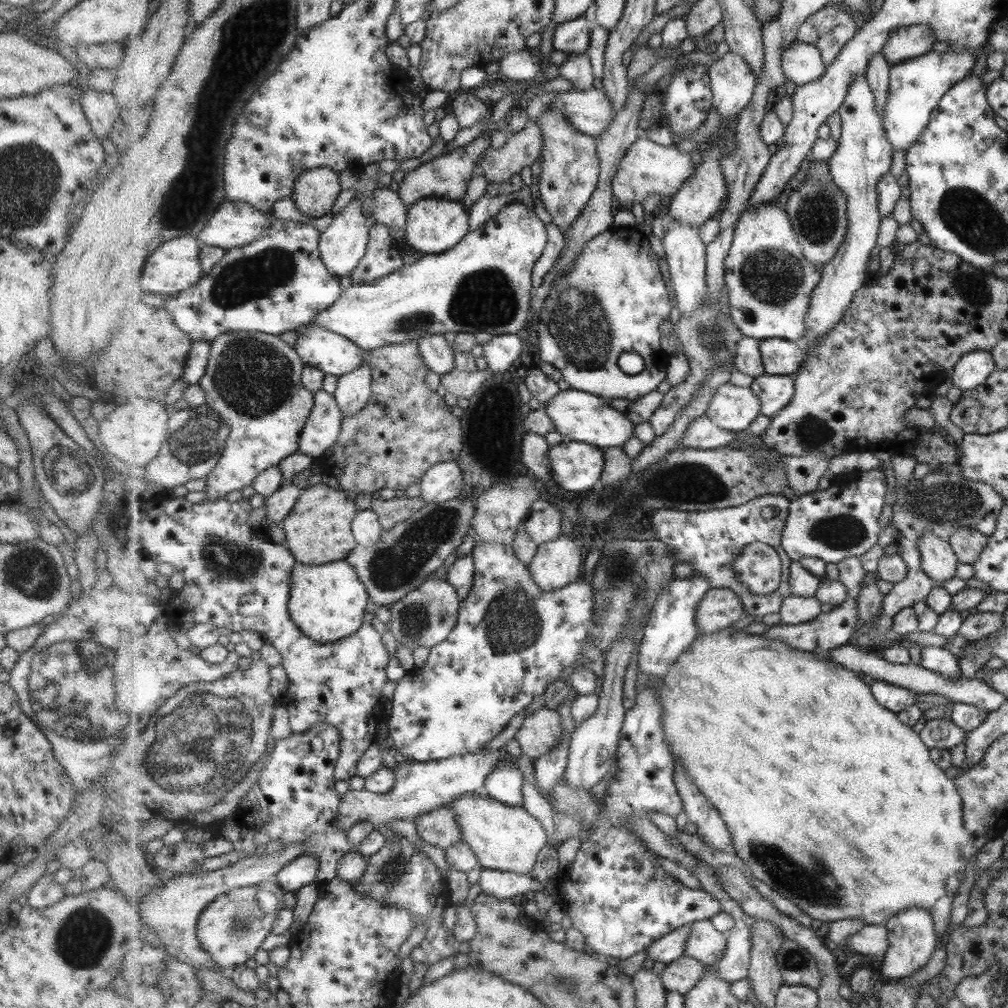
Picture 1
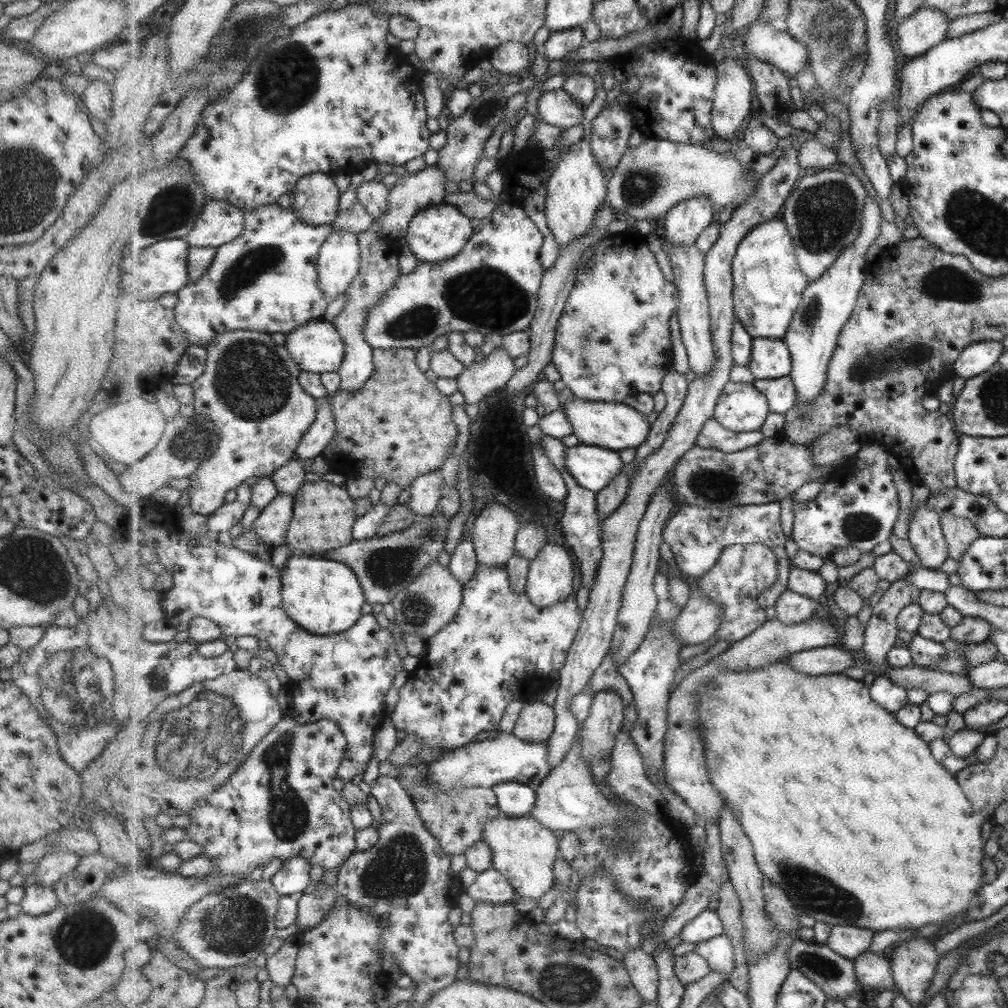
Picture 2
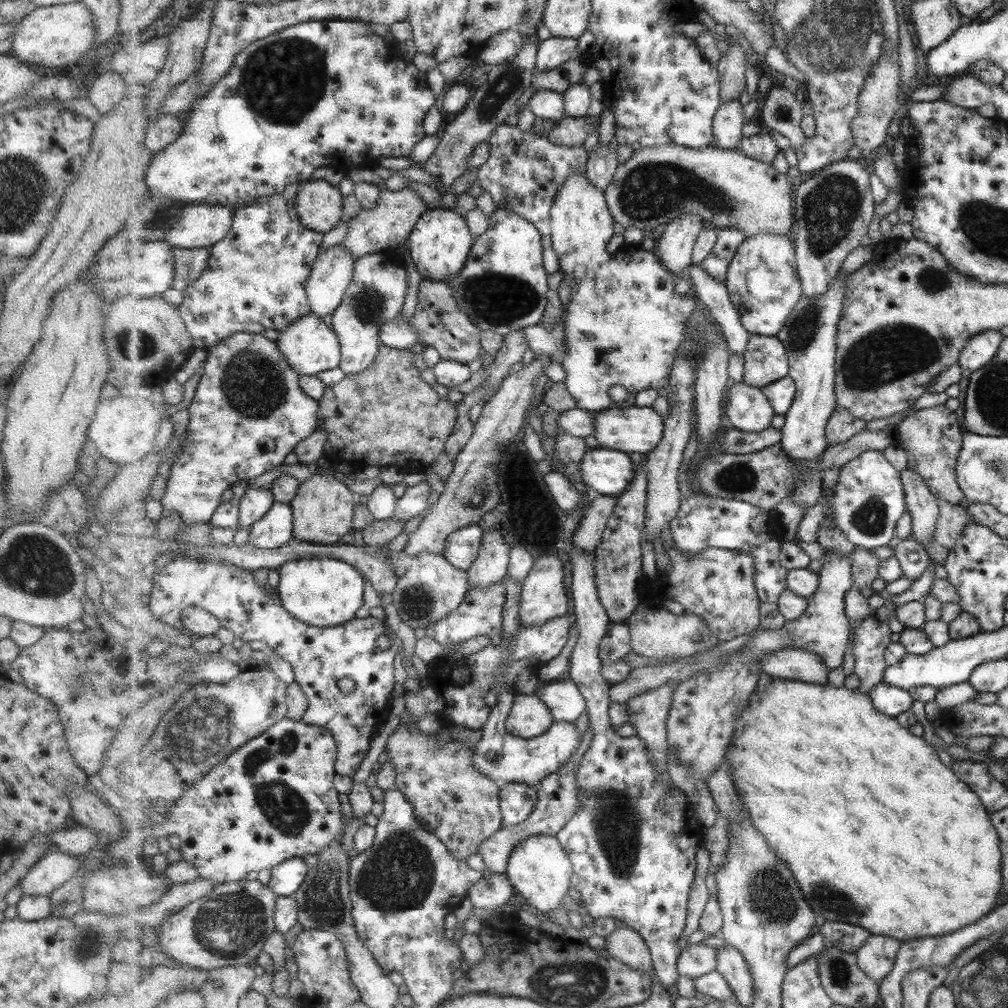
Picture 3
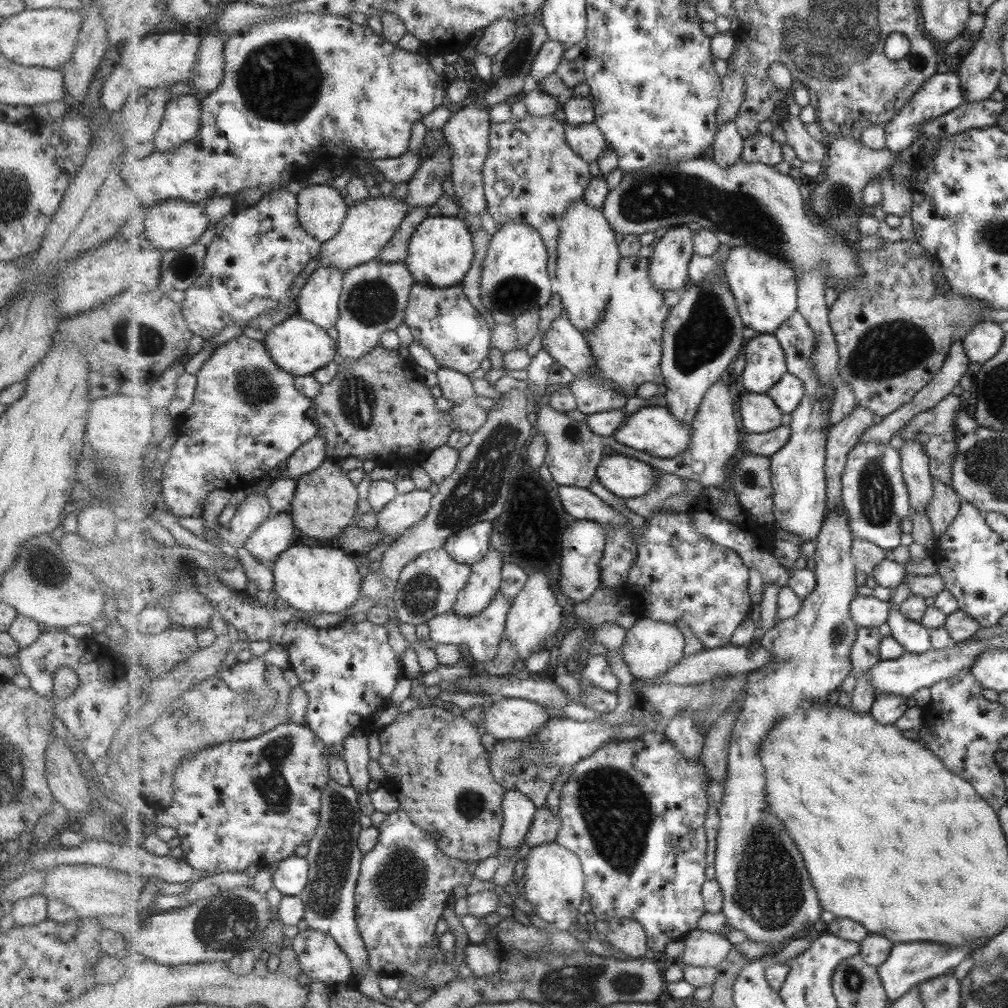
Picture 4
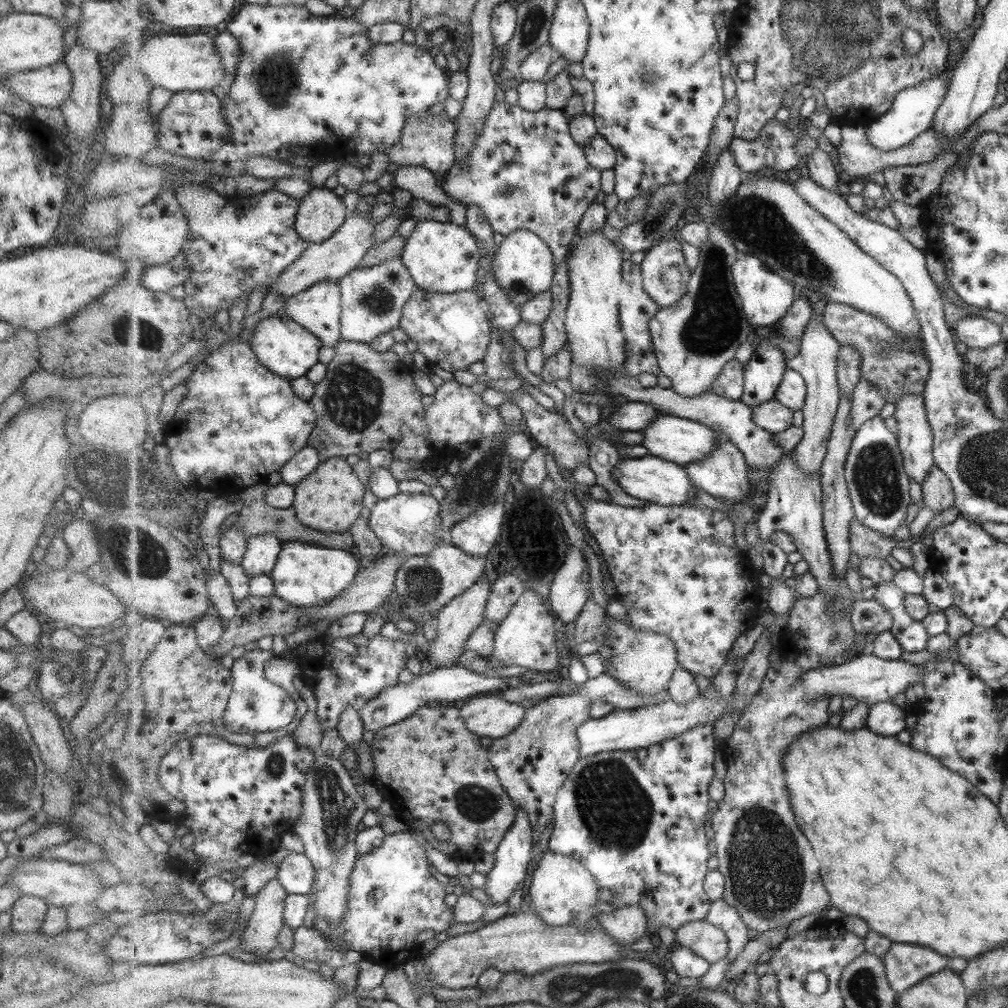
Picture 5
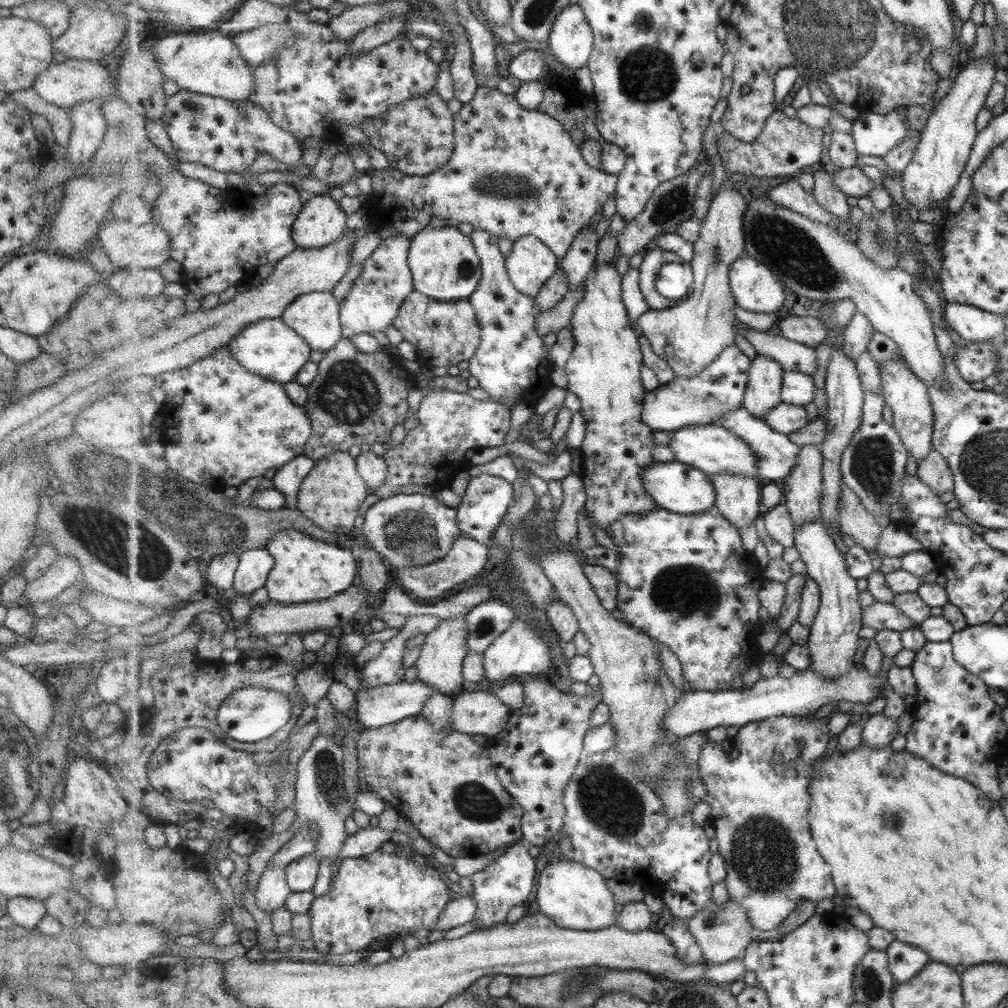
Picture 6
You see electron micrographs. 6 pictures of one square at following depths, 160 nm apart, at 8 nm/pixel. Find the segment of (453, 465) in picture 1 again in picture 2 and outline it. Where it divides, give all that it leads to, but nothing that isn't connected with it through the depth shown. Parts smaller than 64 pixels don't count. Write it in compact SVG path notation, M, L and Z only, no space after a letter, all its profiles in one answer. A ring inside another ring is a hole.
M438 471L414 480L409 489L411 497L407 505L413 509L418 519L434 514L438 510L445 485L444 476Z

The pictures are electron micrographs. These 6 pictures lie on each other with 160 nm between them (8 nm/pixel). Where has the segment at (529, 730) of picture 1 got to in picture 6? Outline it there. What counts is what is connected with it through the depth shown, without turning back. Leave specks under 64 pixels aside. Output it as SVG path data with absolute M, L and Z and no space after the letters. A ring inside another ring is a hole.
M459 691L454 698L452 722L454 727L462 733L482 734L486 738L503 732L511 720L511 708L507 706L493 691Z

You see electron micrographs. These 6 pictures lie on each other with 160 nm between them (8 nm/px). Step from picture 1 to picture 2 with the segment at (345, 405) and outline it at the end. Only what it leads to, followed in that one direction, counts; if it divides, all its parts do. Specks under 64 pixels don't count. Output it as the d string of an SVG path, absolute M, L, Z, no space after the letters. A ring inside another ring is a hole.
M365 231L360 233L360 245L362 254L360 274L348 288L347 302L333 322L346 344L345 361L338 373L342 380L340 390L348 394L363 390L376 371L375 350L364 335L366 312L369 307L384 299L384 294L396 283L401 274L401 268L399 268L401 252L395 240L381 236L377 231Z

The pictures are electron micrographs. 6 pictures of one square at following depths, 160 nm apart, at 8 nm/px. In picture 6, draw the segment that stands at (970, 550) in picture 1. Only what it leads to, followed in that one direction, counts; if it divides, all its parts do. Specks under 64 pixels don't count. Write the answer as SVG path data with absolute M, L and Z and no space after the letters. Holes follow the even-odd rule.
M933 449L919 465L918 477L928 484L937 495L942 492L951 492L954 487L952 471L947 461L936 449Z

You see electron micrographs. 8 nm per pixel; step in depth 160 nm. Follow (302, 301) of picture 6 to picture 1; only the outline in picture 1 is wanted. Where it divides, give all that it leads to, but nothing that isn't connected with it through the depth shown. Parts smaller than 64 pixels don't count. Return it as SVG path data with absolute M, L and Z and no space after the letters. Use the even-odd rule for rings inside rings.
M354 196L340 213L334 216L333 222L329 228L320 236L320 251L324 263L328 265L329 270L336 276L351 275L356 270L357 265L364 259L368 251L368 244L370 243L370 235L373 227L373 220L371 217L365 216L363 212L363 202L361 198Z

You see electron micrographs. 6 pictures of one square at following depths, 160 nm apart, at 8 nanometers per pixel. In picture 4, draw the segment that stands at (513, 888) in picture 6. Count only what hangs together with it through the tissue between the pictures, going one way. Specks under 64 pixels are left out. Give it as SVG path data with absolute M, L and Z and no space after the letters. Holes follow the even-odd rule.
M506 791L504 796L504 827L500 838L503 860L511 858L522 845L532 827L538 806L521 791Z

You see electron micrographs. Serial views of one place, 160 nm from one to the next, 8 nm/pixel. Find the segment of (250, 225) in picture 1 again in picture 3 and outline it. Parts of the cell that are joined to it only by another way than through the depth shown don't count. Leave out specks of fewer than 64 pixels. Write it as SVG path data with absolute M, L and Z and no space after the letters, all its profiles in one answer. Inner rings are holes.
M187 205L164 239L174 247L210 248L221 242L234 225L236 213L223 205Z

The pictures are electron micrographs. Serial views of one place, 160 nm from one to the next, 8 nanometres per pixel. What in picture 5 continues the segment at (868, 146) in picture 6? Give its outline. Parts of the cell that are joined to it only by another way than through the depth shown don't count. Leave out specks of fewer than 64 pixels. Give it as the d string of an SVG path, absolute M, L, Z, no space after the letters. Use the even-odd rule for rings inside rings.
M941 72L939 76L933 76L931 80L925 80L919 86L901 91L891 110L867 127L870 144L885 152L894 151L911 144L920 134L932 128L933 116L944 103L947 91L948 80L945 72Z

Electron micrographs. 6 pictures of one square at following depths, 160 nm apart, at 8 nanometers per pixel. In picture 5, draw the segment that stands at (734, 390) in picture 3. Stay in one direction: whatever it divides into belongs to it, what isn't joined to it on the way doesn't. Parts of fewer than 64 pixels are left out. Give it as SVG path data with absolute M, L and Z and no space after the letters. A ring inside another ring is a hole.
M776 398L753 407L753 416L757 426L767 429L772 434L793 426L793 410Z

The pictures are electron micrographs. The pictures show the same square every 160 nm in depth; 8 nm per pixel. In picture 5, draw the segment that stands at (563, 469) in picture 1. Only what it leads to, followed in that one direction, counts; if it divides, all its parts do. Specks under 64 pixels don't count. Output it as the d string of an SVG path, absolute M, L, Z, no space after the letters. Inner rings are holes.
M647 454L644 457L635 457L630 459L620 459L617 464L615 465L614 469L611 471L611 478L616 478L616 482L618 482L618 486L628 495L634 496L635 498L639 498L644 501L648 501L649 503L655 503L665 506L671 506L671 505L684 505L684 502L687 502L687 500L691 500L692 498L696 500L696 485L692 483L692 477L689 476L688 469L685 468L683 465L675 464L673 461L668 461L665 459L662 459L658 456L653 456L651 454Z

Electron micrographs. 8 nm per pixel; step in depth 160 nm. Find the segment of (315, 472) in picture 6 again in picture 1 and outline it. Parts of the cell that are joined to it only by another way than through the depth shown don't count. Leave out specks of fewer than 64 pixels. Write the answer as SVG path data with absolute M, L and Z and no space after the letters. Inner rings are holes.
M321 482L304 487L293 512L282 522L286 538L284 546L303 564L321 565L346 560L358 546L352 523L359 512L352 496L339 488L331 488Z

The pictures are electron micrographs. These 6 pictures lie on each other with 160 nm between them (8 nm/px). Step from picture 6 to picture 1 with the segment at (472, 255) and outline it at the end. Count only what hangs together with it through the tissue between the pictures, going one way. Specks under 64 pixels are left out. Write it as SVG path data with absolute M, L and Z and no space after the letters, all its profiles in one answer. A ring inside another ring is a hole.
M438 198L416 200L408 208L404 241L423 255L441 254L456 247L469 233L469 213L460 201Z

